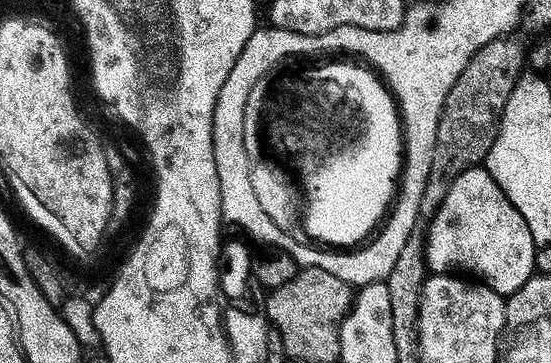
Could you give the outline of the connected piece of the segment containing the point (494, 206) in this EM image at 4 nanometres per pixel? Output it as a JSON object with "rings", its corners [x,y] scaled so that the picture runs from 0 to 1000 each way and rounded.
{"rings":[[[882,457],[855,460],[829,485],[777,614],[782,617],[771,634],[771,700],[784,749],[811,752],[824,741],[853,752],[918,818],[946,796],[971,747],[967,642],[960,642],[953,598],[938,587]]]}

